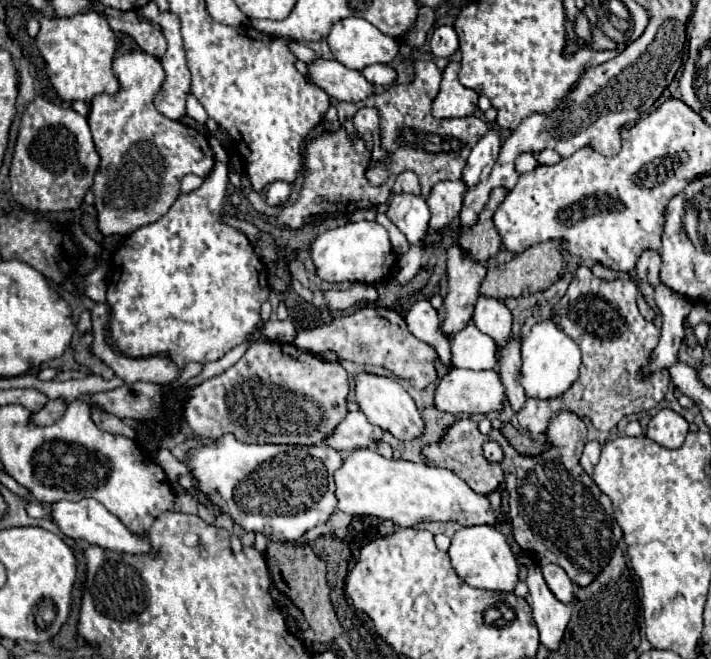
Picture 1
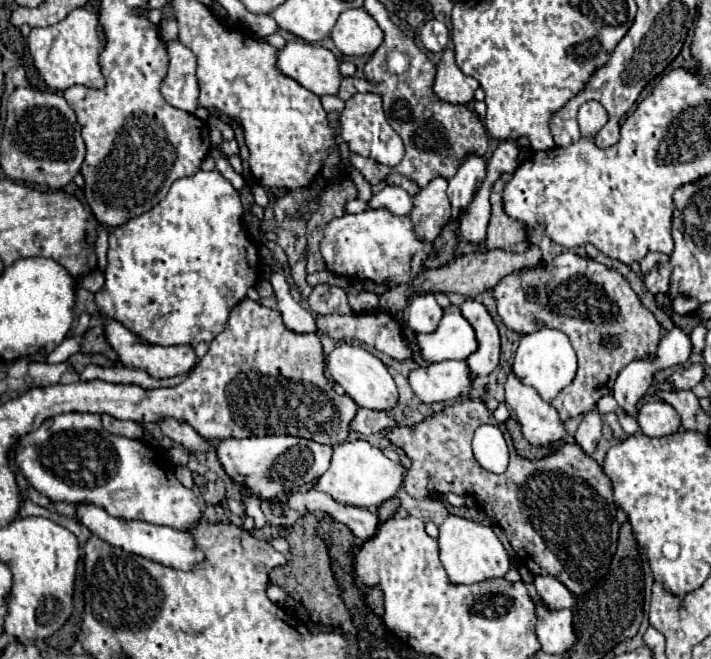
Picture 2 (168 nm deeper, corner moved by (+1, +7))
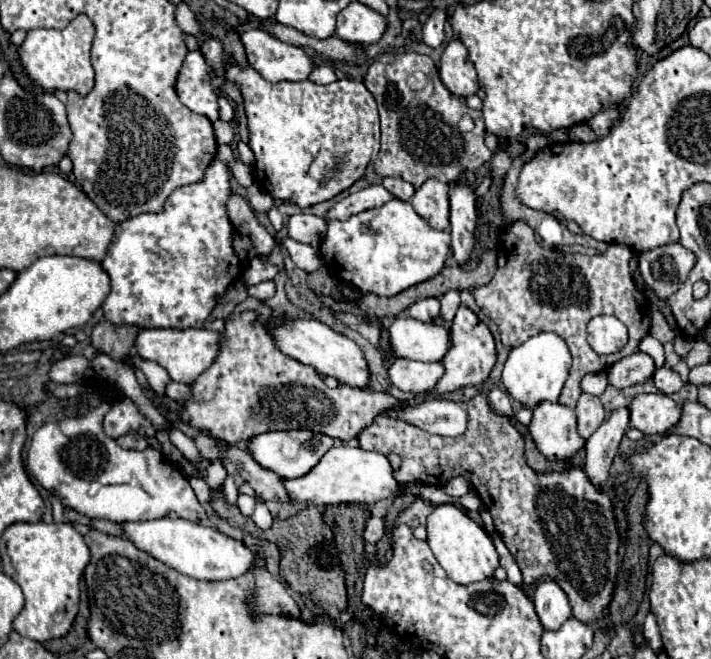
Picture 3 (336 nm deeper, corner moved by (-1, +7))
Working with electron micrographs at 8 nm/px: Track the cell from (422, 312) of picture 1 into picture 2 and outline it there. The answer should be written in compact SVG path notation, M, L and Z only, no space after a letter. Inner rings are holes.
M432 293L414 295L408 307L408 327L414 333L432 333L438 327L444 311Z

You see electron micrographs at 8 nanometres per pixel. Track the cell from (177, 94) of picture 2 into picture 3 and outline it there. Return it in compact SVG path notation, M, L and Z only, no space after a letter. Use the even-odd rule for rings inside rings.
M200 51L188 53L176 81L176 91L188 109L206 115L210 121L218 119L218 91L210 81L208 63Z

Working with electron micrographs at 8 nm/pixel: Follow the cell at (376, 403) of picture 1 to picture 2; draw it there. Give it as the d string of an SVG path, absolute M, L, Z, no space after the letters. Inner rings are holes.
M348 343L336 347L328 355L328 373L332 375L332 379L340 387L344 387L344 391L360 407L374 409L374 411L390 411L398 403L398 389L396 389L394 377L388 373L386 365L378 357L374 357L372 353L368 353L366 349L360 349L360 347L348 345Z

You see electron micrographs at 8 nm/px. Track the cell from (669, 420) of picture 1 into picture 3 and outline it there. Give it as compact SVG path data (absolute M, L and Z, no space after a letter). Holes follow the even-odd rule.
M664 393L636 395L628 409L630 427L640 429L644 435L664 435L680 421L682 415L682 407Z

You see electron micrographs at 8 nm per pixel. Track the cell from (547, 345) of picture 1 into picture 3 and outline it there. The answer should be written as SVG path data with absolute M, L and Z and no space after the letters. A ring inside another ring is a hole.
M538 333L510 351L502 369L502 383L510 397L514 397L516 401L530 409L542 401L556 403L564 387L564 381L568 379L570 363L572 355L562 337L558 337L556 333Z

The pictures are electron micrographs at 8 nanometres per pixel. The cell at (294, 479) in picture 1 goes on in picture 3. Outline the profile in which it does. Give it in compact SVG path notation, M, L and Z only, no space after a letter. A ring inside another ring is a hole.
M296 429L296 431L268 431L262 435L256 435L252 439L250 451L252 457L266 469L272 469L276 475L286 479L296 479L306 475L320 459L322 455L334 447L334 439L324 433L312 433L308 429Z

